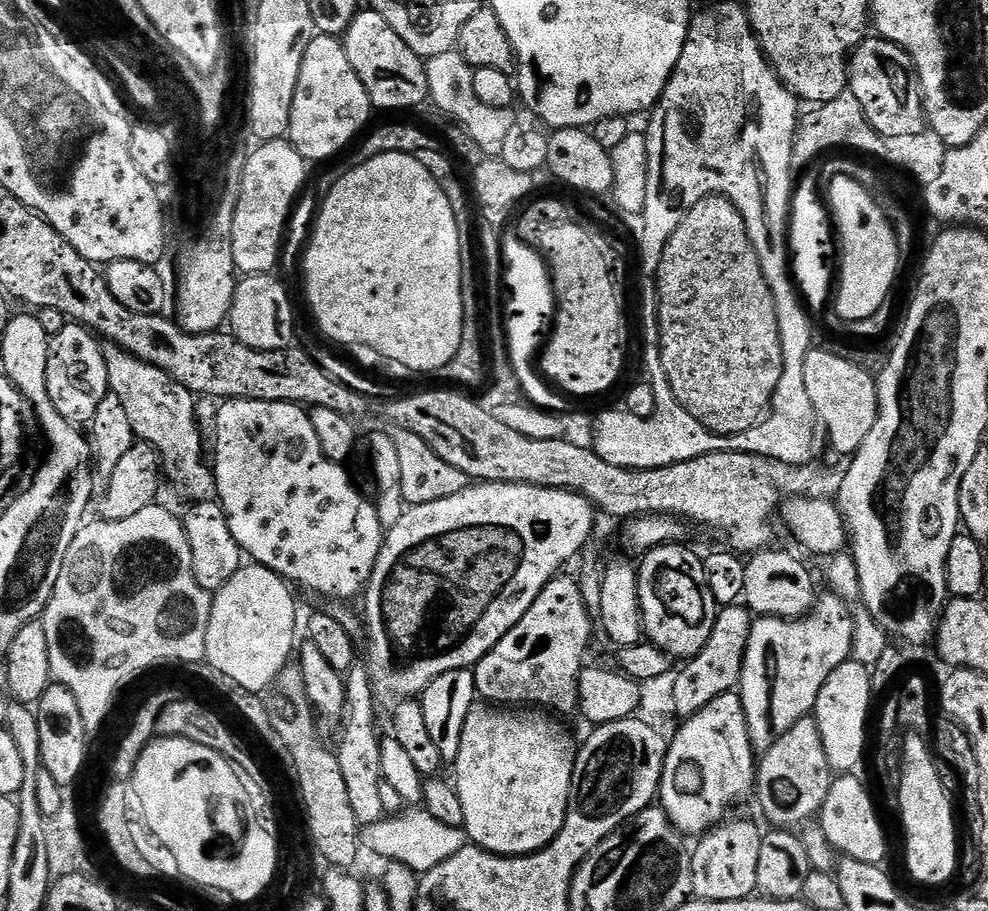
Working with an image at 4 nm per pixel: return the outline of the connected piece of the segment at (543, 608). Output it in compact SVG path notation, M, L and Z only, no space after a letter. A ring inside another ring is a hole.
M557 576L538 594L519 622L474 665L479 699L497 706L539 706L556 714L575 713L580 703L580 674L586 667L584 655L592 640L592 625L594 628L594 619L588 613L577 581Z

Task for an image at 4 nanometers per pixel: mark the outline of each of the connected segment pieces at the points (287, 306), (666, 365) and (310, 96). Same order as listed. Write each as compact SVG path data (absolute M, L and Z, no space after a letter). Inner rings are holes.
M275 275L266 276L244 276L237 283L236 293L232 299L232 310L230 313L230 332L237 340L241 340L246 346L258 350L278 350L289 347L293 343L292 335L296 332L296 316L292 313L292 300L284 289L280 280L275 280Z
M707 196L702 198L702 202L698 202L698 206L694 206L684 215L678 230L674 230L674 234L666 242L666 250L662 250L662 262L658 266L655 291L660 292L658 319L660 321L662 370L670 382L670 390L674 394L677 405L687 410L706 432L714 432L718 436L737 436L750 430L753 424L767 413L771 405L772 395L776 393L776 387L782 378L784 351L782 350L782 338L778 330L778 314L772 291L762 274L760 259L750 242L746 222L740 211L734 206L734 202L730 202L724 196Z
M313 36L302 58L287 139L296 147L298 154L304 156L305 161L328 160L338 155L356 135L359 137L365 131L364 123L371 116L374 116L371 100L362 80L346 58L343 43L335 36Z

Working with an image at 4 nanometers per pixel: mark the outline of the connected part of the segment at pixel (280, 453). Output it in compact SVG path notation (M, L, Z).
M225 400L219 407L220 409L216 412L216 468L214 464L216 493L214 496L224 507L230 534L234 534L234 542L238 542L241 553L255 563L274 570L293 585L301 584L302 587L317 592L320 598L354 601L356 595L359 597L367 589L368 580L372 577L372 571L378 562L380 547L384 544L386 524L380 521L379 510L366 497L360 496L359 490L352 485L352 480L348 477L349 469L345 465L336 464L330 458L326 458L326 454L322 454L322 446L318 442L318 436L314 434L312 417L301 405L286 402L262 402L261 400Z

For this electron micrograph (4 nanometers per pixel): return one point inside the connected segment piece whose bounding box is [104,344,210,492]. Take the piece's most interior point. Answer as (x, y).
(162, 412)

